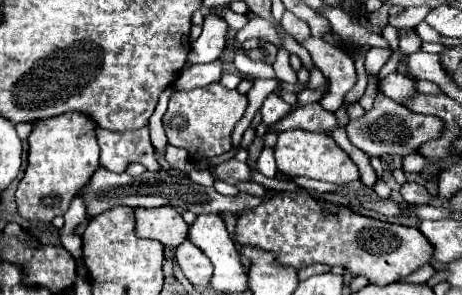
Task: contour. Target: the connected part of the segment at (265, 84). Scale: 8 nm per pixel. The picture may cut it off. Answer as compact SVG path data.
M255 79L255 81L253 81L251 91L247 93L247 99L249 99L247 111L245 111L245 115L241 117L241 121L235 125L235 131L233 131L233 147L239 147L241 137L243 137L243 133L249 129L249 125L251 125L255 113L259 111L263 99L265 99L267 95L271 95L279 85L281 85L279 79Z

